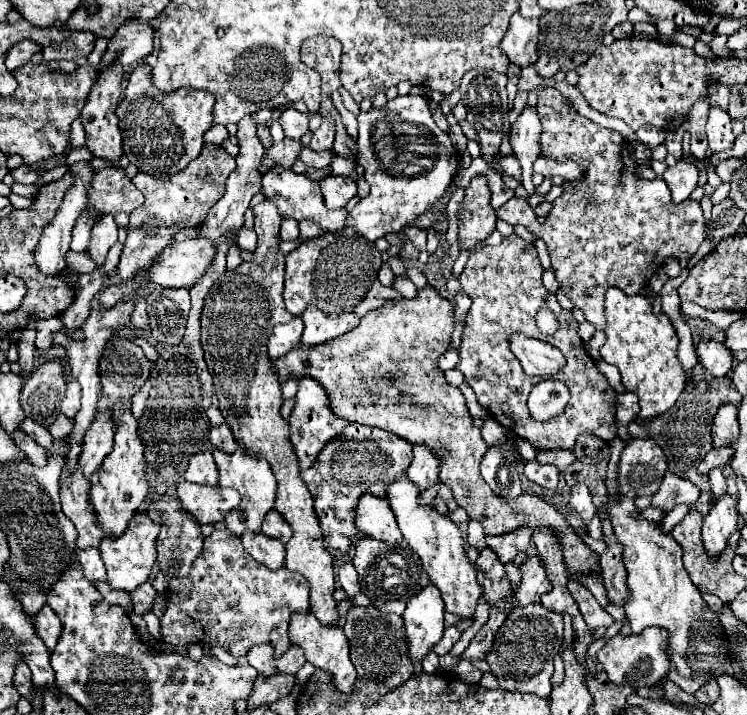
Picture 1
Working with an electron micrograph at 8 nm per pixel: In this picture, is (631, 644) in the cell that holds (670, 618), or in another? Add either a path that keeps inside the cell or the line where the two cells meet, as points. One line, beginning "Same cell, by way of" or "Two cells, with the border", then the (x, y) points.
Two cells, with the border (633, 632), (635, 634), (641, 633), (649, 626), (665, 627), (669, 631), (668, 652), (671, 659), (671, 667), (665, 681)

